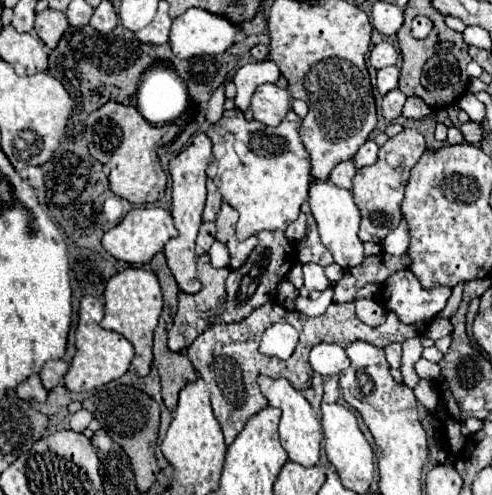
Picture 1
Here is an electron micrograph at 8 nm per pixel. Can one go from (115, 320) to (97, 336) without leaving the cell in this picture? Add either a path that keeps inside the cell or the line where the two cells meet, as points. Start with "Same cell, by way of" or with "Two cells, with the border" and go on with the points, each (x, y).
Two cells, with the border (102, 299), (105, 304), (105, 316), (102, 322), (100, 322), (100, 326), (104, 330), (122, 334), (134, 346), (135, 356), (132, 360), (131, 368)

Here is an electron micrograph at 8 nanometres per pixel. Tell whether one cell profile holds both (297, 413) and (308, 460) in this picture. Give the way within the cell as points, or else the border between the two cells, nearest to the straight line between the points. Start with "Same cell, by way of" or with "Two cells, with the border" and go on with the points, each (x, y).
Same cell, by way of (299, 438)

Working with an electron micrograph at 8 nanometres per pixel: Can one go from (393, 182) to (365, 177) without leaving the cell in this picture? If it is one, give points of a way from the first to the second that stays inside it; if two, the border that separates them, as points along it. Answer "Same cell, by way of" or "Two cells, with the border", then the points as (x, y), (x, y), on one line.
Same cell, by way of (379, 176)

